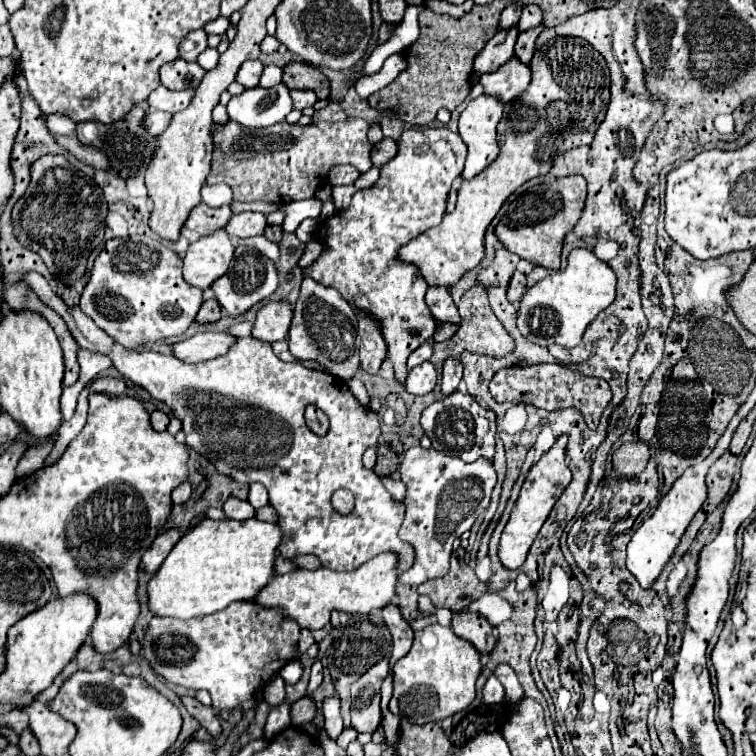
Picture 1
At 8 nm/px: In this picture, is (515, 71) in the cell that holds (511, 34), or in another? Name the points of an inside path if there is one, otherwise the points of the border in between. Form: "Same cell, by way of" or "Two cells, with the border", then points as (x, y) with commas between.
Two cells, with the border (478, 78), (482, 74), (497, 70), (515, 55)

